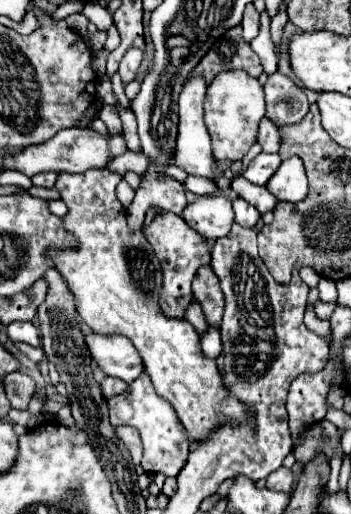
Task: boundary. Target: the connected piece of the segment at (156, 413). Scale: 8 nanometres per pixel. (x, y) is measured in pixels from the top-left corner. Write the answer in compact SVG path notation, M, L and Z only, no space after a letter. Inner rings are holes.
M139 376L121 396L109 398L109 414L113 426L133 426L139 430L143 440L143 460L141 466L147 474L161 472L165 476L177 476L189 456L189 440L183 424L179 422L173 406L161 398L149 376Z

